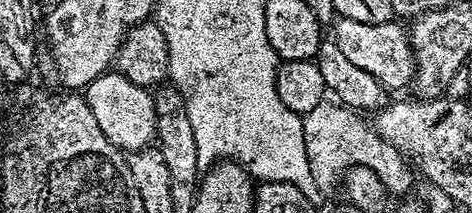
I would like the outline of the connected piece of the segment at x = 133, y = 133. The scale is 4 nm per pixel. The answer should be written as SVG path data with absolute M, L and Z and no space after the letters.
M113 70L91 82L85 88L85 97L101 124L101 130L119 149L125 152L146 149L156 139L158 109L154 95L146 87L133 84L123 74Z

